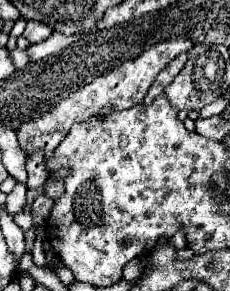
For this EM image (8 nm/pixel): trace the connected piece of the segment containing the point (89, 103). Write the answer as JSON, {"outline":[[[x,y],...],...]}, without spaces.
{"outline":[[[175,38],[175,40],[165,40],[159,42],[155,46],[151,46],[147,52],[143,52],[141,56],[133,58],[131,62],[121,64],[119,68],[95,78],[93,82],[77,88],[71,96],[67,96],[65,100],[57,102],[49,112],[41,114],[39,118],[25,122],[19,126],[17,130],[17,138],[19,138],[19,146],[25,152],[25,156],[29,158],[33,152],[43,152],[45,162],[49,162],[53,158],[55,148],[61,144],[61,140],[65,138],[65,134],[71,130],[73,124],[83,124],[89,118],[103,118],[107,112],[111,110],[127,110],[131,106],[141,104],[143,96],[147,94],[149,86],[153,84],[155,76],[181,52],[189,50],[193,44],[187,38]]]}

